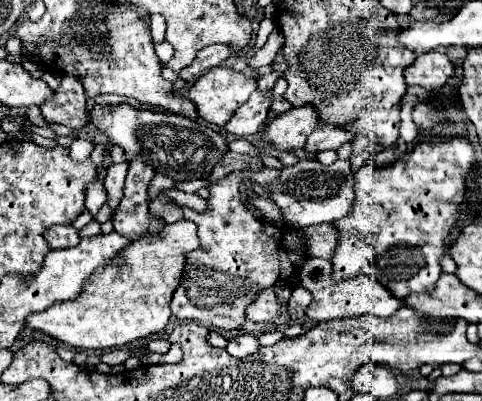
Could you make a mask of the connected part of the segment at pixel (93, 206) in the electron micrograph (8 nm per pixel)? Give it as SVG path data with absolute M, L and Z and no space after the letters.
M94 180L92 186L88 184L88 188L86 188L86 208L88 208L92 214L96 214L104 202L106 202L104 184L102 184L100 180Z

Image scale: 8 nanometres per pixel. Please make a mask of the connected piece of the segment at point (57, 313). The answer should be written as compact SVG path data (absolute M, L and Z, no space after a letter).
M178 220L154 236L144 236L130 242L120 256L110 264L100 266L76 300L56 302L44 312L30 314L24 326L40 330L42 334L64 342L76 350L102 350L120 348L144 336L164 330L170 320L170 300L176 284L180 284L180 270L188 250L200 246L196 224Z

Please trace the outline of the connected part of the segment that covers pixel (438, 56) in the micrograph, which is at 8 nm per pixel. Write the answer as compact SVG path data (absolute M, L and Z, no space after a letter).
M422 52L406 70L406 86L422 86L428 92L440 92L454 74L454 66L442 52Z

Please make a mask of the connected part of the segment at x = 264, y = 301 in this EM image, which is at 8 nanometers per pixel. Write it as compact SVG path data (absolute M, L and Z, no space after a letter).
M272 288L260 292L260 296L246 308L246 320L250 322L274 322L278 316L278 300Z

